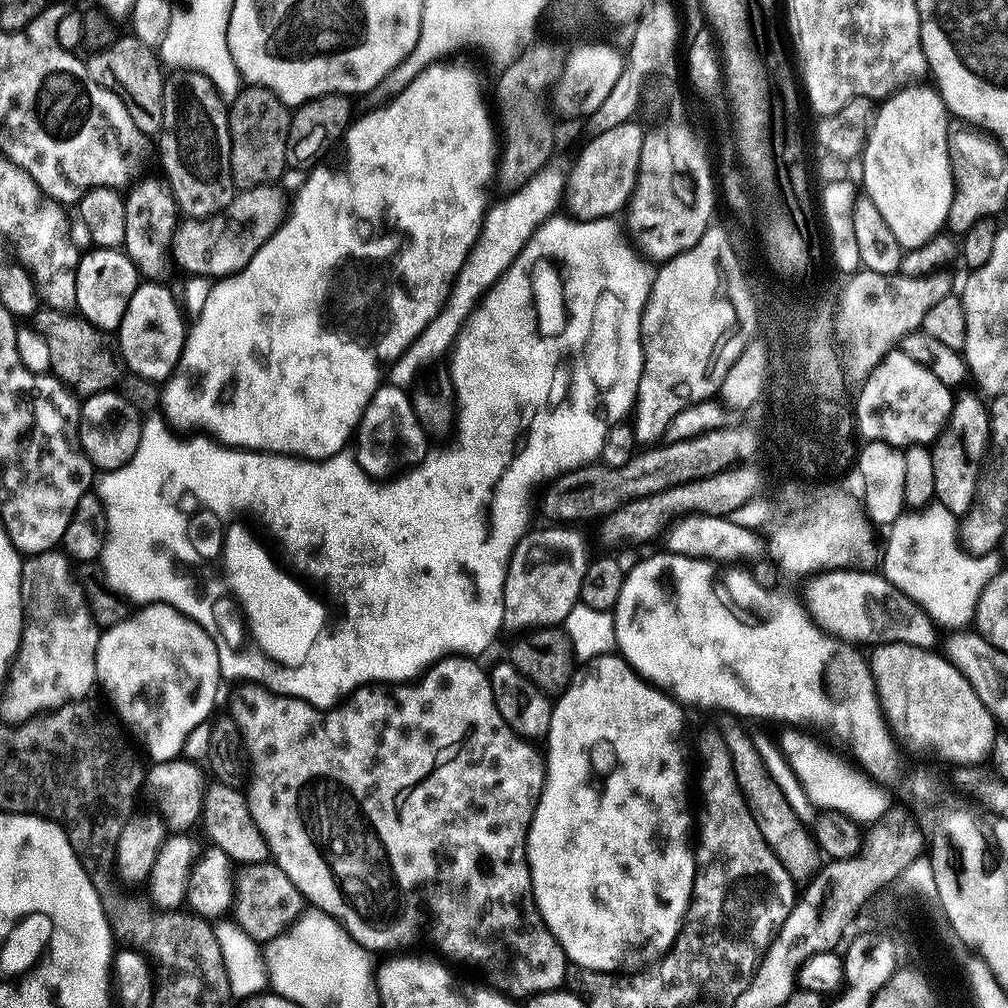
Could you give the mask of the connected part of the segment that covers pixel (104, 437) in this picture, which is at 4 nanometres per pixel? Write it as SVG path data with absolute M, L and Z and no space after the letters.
M109 390L93 396L83 397L80 406L80 449L92 463L93 469L100 472L118 470L118 466L126 466L130 458L134 458L134 450L138 450L138 438L142 434L140 421L142 414L119 391Z

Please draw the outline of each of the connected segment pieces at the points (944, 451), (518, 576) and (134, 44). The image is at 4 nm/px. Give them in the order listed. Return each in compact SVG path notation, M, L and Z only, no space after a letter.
M975 391L972 392L964 392L961 396L959 393L953 399L948 424L940 431L940 437L931 445L934 458L935 499L958 518L972 509L976 484L982 479L982 465L990 443L988 439L989 405Z
M548 526L525 532L514 546L504 583L504 628L523 633L525 630L563 625L564 619L580 603L582 578L590 563L588 544L572 526Z
M125 34L110 46L106 46L106 50L91 53L86 63L90 70L90 78L94 78L98 86L106 86L106 90L122 98L122 106L126 106L134 126L138 126L138 130L143 132L145 137L155 137L159 133L164 117L164 81L166 79L165 73L160 73L162 64L157 53L142 42L138 42L136 36Z

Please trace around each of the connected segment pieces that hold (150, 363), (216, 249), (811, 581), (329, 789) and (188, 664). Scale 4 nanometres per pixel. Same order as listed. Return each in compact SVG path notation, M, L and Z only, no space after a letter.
M142 282L122 314L118 329L118 355L123 367L133 376L163 382L176 371L184 349L186 316L181 301L164 282Z
M279 183L263 184L237 191L230 206L219 216L206 220L185 219L172 239L172 258L177 269L191 276L223 278L241 272L250 258L280 229L290 211L289 197L284 197Z
M838 568L832 571L817 571L805 580L808 581L804 584L802 604L810 619L828 635L838 640L847 640L853 646L909 644L919 648L937 647L937 625L879 571Z
M446 656L411 682L369 684L357 688L339 706L327 710L315 708L313 704L292 696L281 696L262 684L240 682L232 692L227 711L244 739L246 764L250 769L246 780L250 818L254 818L254 826L258 826L266 842L269 857L284 871L286 878L294 882L300 895L313 909L340 921L342 927L373 954L400 954L412 950L410 948L428 932L429 942L445 956L445 961L457 960L460 964L477 968L485 976L487 987L495 988L509 998L527 998L538 992L557 991L563 985L560 983L564 975L570 971L562 946L558 946L546 922L540 920L528 865L528 827L544 788L546 760L535 743L510 730L506 718L498 714L488 672L476 664L479 663L475 659L466 656Z
M145 604L125 616L122 622L101 631L96 655L96 683L101 689L104 687L109 702L116 707L119 723L126 726L138 744L140 739L139 747L148 751L149 761L161 764L177 759L190 730L213 715L212 707L222 683L216 643L197 620L183 616L174 606Z

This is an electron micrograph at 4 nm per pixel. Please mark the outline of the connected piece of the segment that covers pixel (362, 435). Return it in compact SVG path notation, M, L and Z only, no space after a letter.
M390 383L377 388L370 398L354 440L356 460L366 475L373 478L388 478L421 464L430 451L430 437L418 422L418 414L414 414L411 395Z

